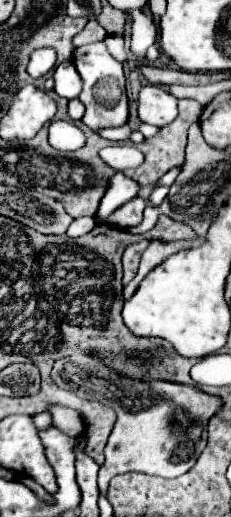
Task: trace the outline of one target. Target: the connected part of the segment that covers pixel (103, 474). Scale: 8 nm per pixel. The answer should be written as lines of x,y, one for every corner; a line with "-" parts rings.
74,353
58,359
52,367
50,377
60,389
70,391
82,399
104,403
114,411
116,407
122,407
122,415
118,417
118,423
114,423
106,445
106,461
98,473
98,487
104,496
112,477
128,471
138,471
164,479
180,477
190,467
194,467
206,447
206,427
208,419
212,417
212,397
192,385
132,379
116,373
90,353

